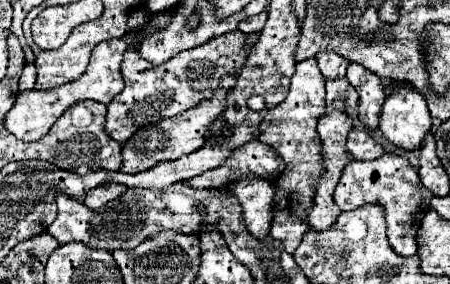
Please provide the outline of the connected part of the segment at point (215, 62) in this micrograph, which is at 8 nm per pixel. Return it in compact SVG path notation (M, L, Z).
M230 31L220 37L212 37L208 43L182 51L180 55L168 59L162 65L152 65L142 59L134 47L124 55L122 61L122 75L124 75L124 89L118 93L110 105L106 115L106 131L118 143L128 141L134 131L146 127L148 123L156 123L166 117L176 117L182 111L188 111L202 101L214 97L216 89L224 75L238 73L252 51L254 45L246 43L246 35L242 31Z

